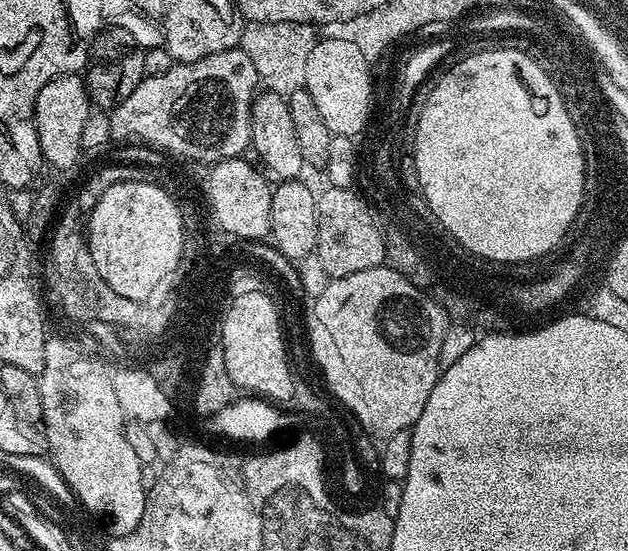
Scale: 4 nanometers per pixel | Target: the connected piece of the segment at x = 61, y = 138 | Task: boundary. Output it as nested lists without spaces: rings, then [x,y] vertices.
[[[82,74],[62,75],[51,79],[41,93],[37,93],[35,102],[35,128],[41,145],[44,164],[49,168],[67,171],[83,151],[81,145],[81,128],[91,116],[93,104],[87,92],[87,80]]]

